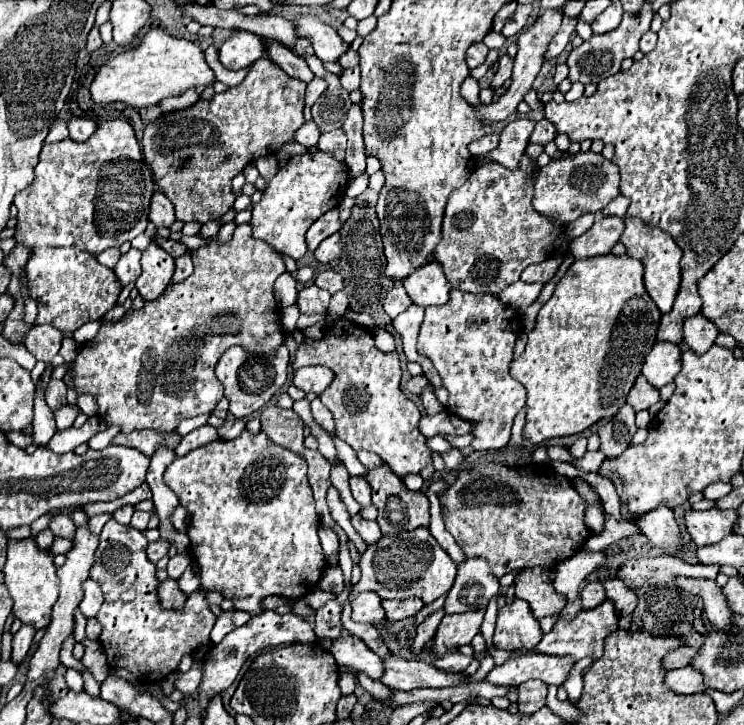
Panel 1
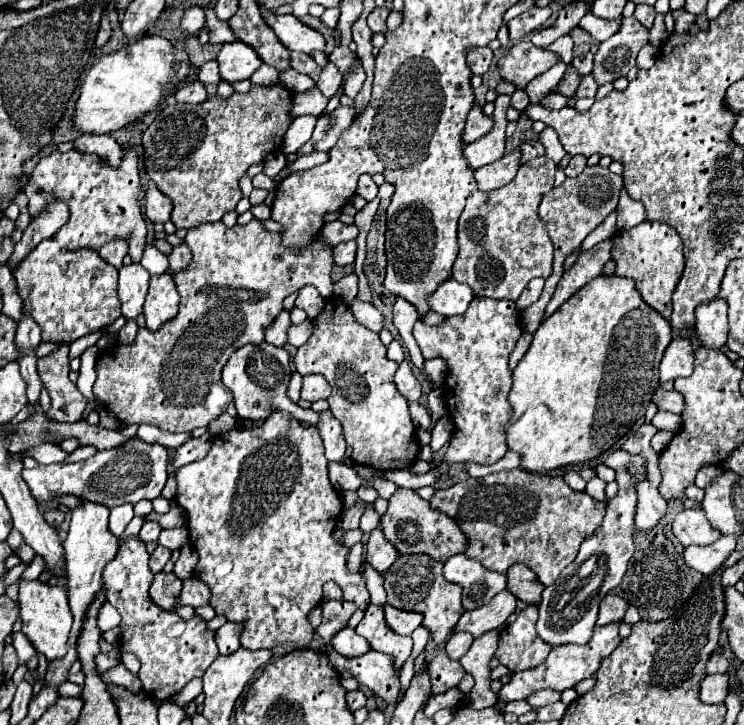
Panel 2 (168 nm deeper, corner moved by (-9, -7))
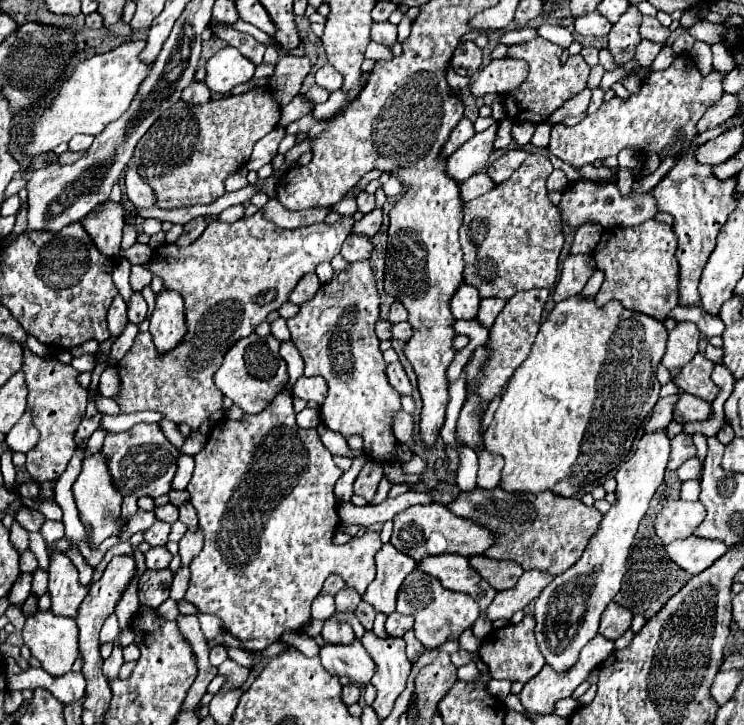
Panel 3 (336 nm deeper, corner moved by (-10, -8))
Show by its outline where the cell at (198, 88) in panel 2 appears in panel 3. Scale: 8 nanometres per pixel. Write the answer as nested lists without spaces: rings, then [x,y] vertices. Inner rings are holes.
[[[193,81],[189,87],[185,87],[185,89],[183,89],[183,95],[181,95],[181,99],[183,99],[185,103],[203,105],[203,103],[207,103],[207,101],[209,101],[209,99],[207,99],[207,91],[209,91],[209,87],[207,87],[205,83]]]

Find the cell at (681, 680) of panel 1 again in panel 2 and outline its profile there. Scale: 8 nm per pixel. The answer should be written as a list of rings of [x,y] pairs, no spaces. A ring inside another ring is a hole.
[[[712,674],[702,680],[700,700],[706,704],[722,704],[728,694],[728,674]]]

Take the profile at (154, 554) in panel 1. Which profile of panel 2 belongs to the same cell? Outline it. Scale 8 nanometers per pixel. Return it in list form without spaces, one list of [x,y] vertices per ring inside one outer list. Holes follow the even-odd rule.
[[[156,546],[156,550],[150,554],[150,570],[156,574],[156,572],[162,572],[164,564],[170,560],[170,550],[164,548],[164,546]]]

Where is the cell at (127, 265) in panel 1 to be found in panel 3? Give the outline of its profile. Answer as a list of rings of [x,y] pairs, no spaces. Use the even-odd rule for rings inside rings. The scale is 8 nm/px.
[[[133,291],[129,303],[127,303],[127,317],[131,323],[141,323],[147,317],[147,303],[141,295],[141,291]]]

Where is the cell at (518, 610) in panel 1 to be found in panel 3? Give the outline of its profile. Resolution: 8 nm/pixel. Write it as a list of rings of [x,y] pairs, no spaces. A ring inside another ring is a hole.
[[[525,615],[521,623],[517,625],[507,625],[503,629],[493,629],[481,643],[479,649],[479,657],[487,663],[489,667],[489,675],[493,679],[509,679],[509,681],[529,681],[531,677],[535,677],[541,667],[545,665],[543,653],[539,651],[537,643],[535,643],[535,617],[533,615]]]

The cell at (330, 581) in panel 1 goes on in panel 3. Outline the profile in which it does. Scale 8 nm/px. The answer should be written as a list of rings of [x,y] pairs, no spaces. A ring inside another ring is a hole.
[[[329,575],[329,577],[325,579],[323,593],[325,593],[325,595],[337,595],[343,587],[345,587],[345,583],[343,583],[343,579],[341,579],[339,575]]]

